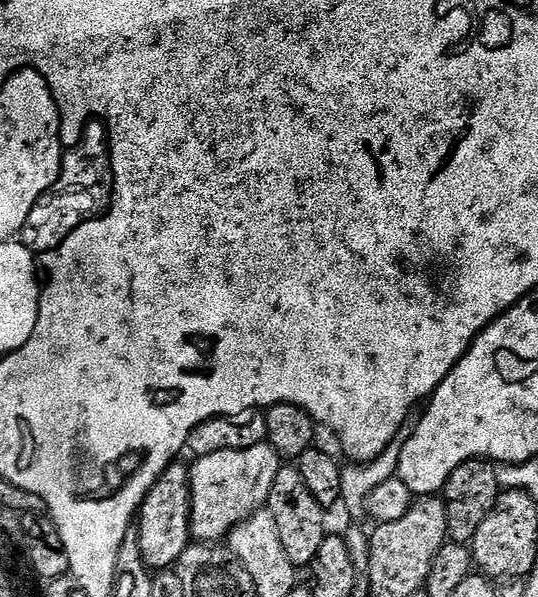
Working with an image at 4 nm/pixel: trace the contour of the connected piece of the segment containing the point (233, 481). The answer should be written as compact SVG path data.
M269 443L248 450L220 450L216 454L197 457L190 468L190 534L198 542L222 542L238 524L267 507L276 474L284 467L278 451Z

